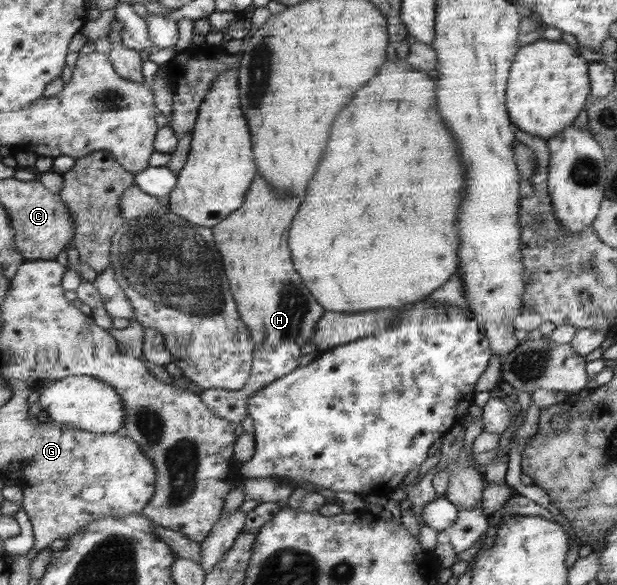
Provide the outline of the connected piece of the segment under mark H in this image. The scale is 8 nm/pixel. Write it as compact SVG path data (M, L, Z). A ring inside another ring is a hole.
M258 172L255 185L247 189L242 207L212 227L215 249L222 259L230 292L252 343L308 341L325 310L307 293L289 259L287 231L299 201L277 201L271 187L257 175Z

